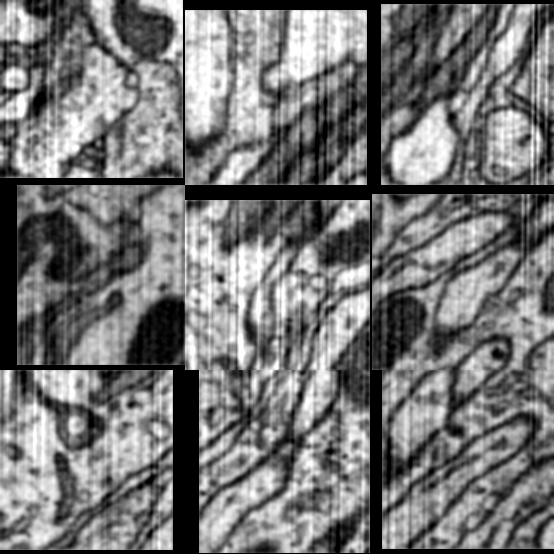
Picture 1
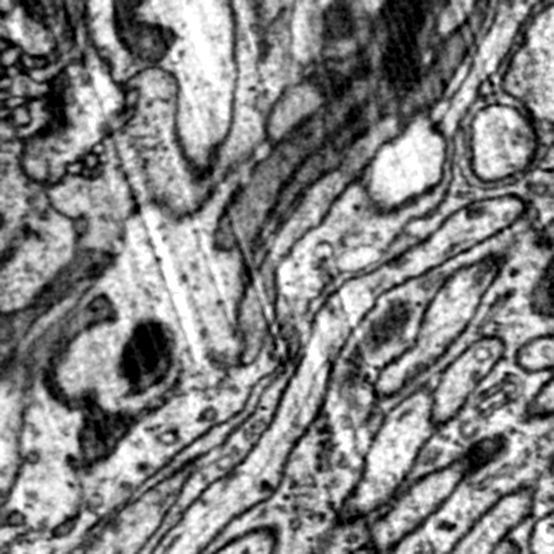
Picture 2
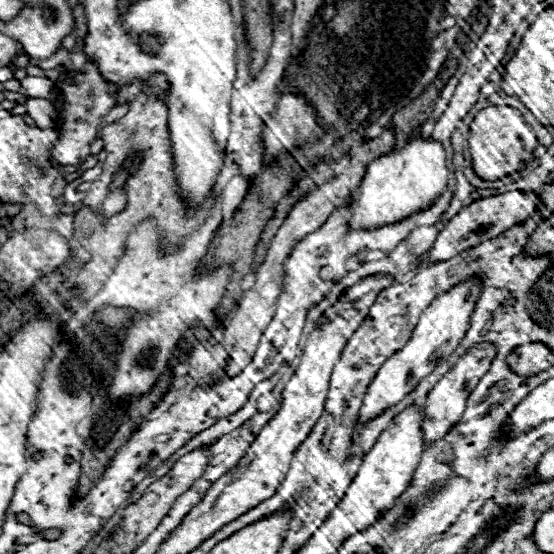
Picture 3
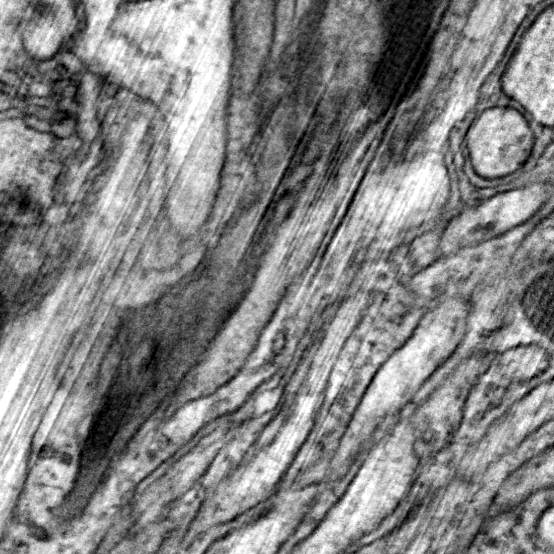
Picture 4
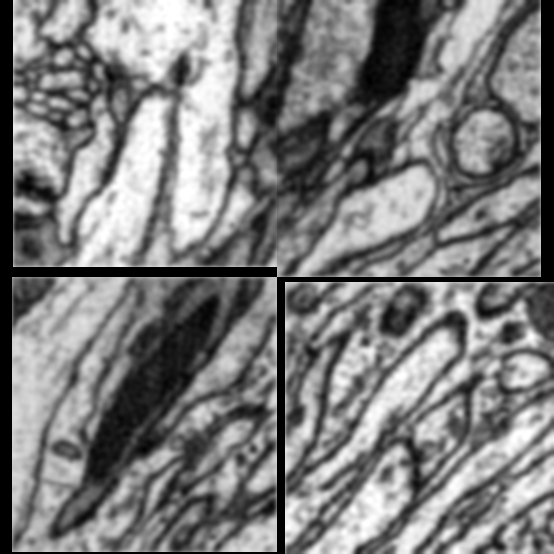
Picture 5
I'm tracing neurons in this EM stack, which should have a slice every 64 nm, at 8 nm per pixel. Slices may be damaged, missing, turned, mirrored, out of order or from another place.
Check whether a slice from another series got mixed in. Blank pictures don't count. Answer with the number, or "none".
none

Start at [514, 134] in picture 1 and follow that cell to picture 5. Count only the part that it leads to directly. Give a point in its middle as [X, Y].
[485, 141]

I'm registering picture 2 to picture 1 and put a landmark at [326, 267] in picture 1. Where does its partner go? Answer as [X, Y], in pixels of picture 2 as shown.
[326, 252]

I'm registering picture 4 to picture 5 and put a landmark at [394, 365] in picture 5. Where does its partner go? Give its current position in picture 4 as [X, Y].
[387, 361]

